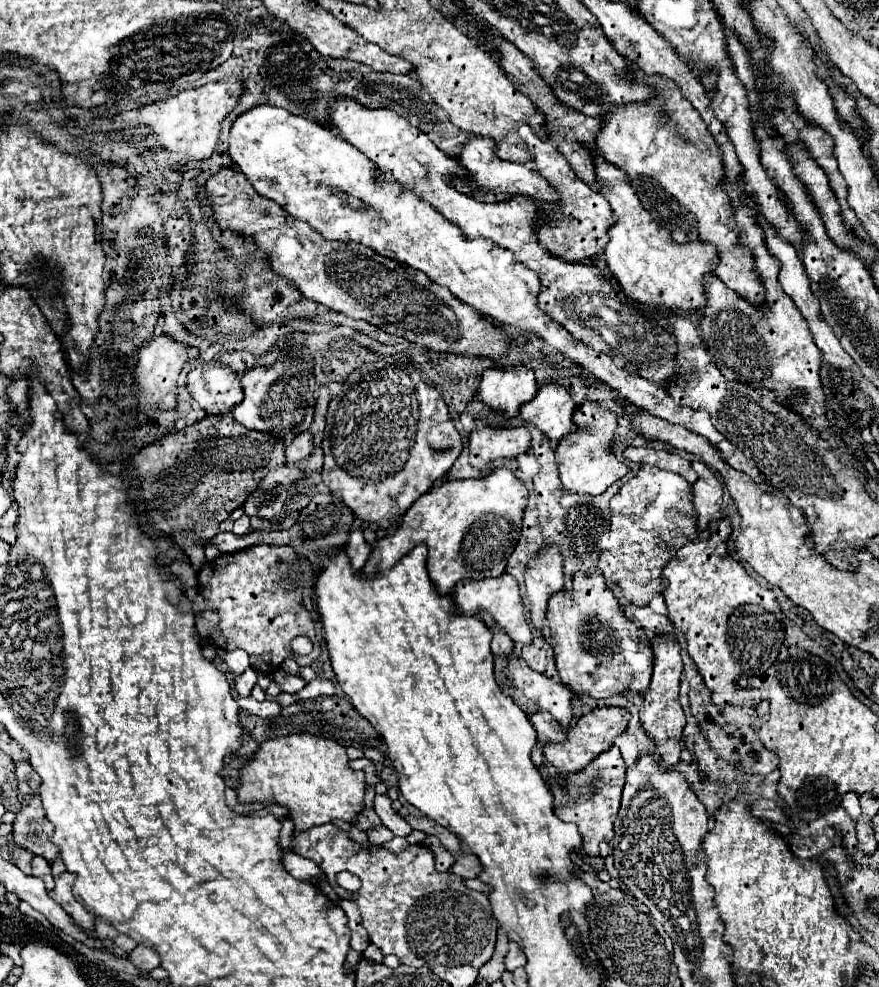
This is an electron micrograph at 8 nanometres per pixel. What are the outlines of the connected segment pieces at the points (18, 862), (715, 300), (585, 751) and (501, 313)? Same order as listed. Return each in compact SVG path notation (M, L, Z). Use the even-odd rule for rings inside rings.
M15 846L13 848L13 862L15 862L15 866L19 866L23 872L27 872L27 874L31 874L31 860L33 860L33 852L29 852L29 850L25 850L25 848L21 848L21 846Z
M725 182L723 188L729 192L731 202L735 204L735 224L741 228L741 240L755 256L755 266L761 272L765 294L765 306L755 308L747 300L743 300L737 292L727 288L717 276L707 276L707 308L701 314L701 336L705 348L711 352L715 364L729 380L741 380L743 384L763 386L777 394L779 404L791 408L805 416L805 422L817 430L825 432L827 418L825 418L825 394L821 386L819 368L823 356L813 342L813 336L807 328L803 316L795 308L793 300L783 292L781 284L777 282L779 262L767 252L763 230L757 224L755 212L739 198L743 190L743 182L729 184Z
M603 706L603 708L595 708L589 714L583 714L575 726L571 726L567 730L567 740L561 744L553 744L547 742L543 748L543 754L547 758L547 762L557 770L557 772L577 772L581 768L585 768L591 760L595 760L601 752L605 752L607 748L613 746L615 738L619 734L625 732L627 722L629 722L631 714L625 708L617 708L617 706Z
M259 106L235 120L229 142L231 160L237 170L247 176L251 186L261 196L281 204L291 216L311 224L327 240L359 242L385 258L421 270L429 276L429 280L447 286L457 300L469 304L479 314L535 332L565 358L579 362L593 376L617 390L621 398L657 418L671 424L683 424L685 428L709 438L709 442L721 450L727 464L749 474L753 480L763 482L763 472L759 472L755 460L747 458L735 444L731 444L711 424L705 410L695 412L677 404L661 386L615 366L607 354L595 352L591 346L575 340L559 322L551 320L537 306L537 296L541 292L537 272L517 262L509 250L493 244L491 240L465 238L453 222L441 216L431 204L405 190L389 172L379 172L367 156L341 140L333 130L327 130L301 116L293 116L283 108ZM339 192L355 196L367 206L367 210L353 210L347 200L337 196Z

